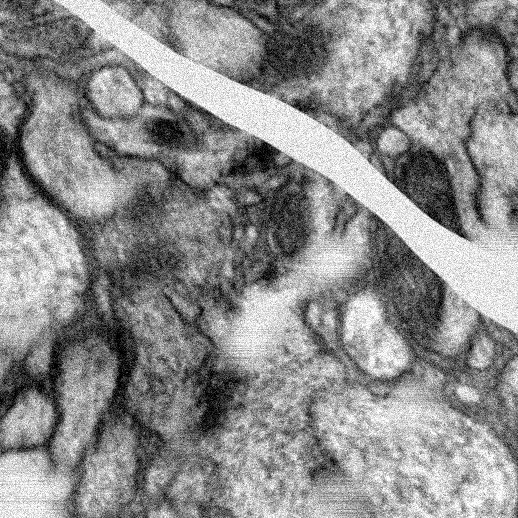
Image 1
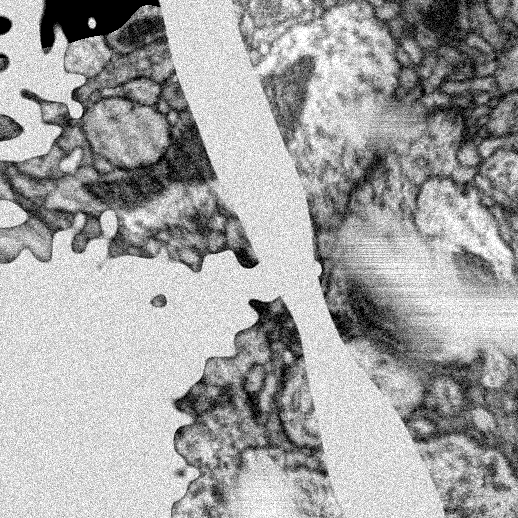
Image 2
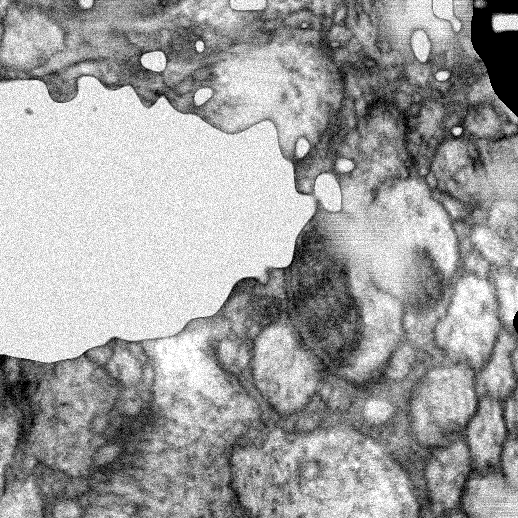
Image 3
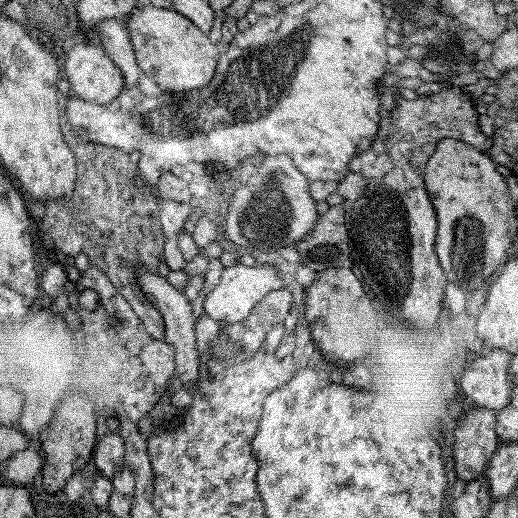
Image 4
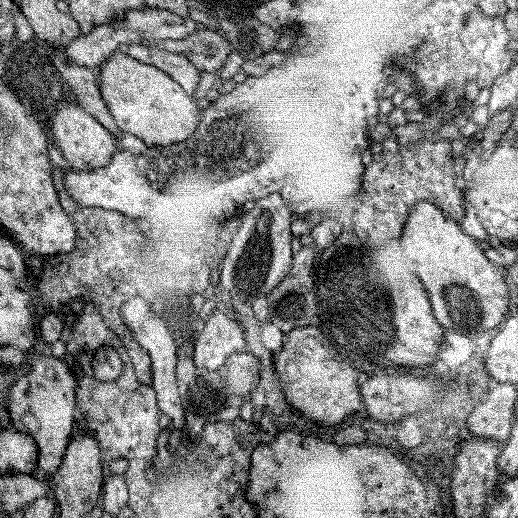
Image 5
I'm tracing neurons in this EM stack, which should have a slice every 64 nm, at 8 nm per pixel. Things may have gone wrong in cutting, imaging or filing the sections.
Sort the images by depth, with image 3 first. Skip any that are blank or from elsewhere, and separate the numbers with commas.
3, 1, 2, 4, 5

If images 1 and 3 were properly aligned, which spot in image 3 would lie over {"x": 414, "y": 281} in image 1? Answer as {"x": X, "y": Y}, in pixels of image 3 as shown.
{"x": 329, "y": 306}

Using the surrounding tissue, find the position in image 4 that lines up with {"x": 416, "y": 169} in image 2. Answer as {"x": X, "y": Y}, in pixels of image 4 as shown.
{"x": 427, "y": 137}

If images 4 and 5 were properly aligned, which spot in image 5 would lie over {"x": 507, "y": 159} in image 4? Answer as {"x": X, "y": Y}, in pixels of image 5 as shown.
{"x": 484, "y": 232}

